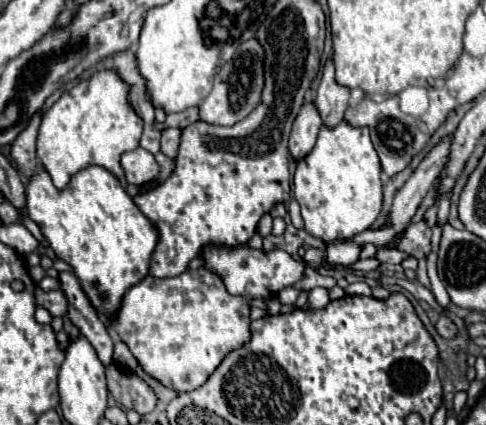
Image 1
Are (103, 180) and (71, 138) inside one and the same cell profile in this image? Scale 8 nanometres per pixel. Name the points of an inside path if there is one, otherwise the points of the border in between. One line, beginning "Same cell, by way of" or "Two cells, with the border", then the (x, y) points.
Two cells, with the border (41, 167), (49, 172), (55, 187), (59, 189), (66, 187), (77, 171), (91, 165), (105, 167), (115, 177), (121, 179)

